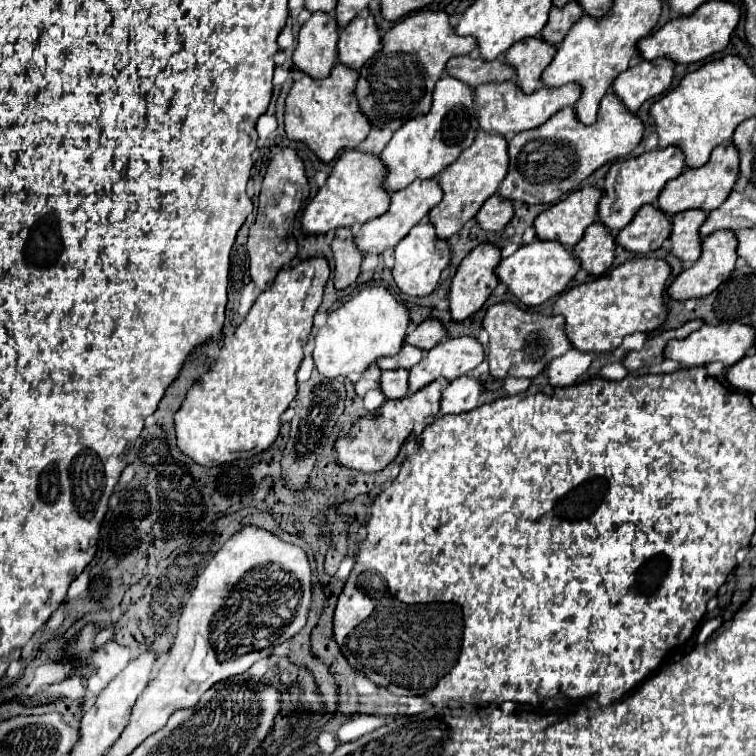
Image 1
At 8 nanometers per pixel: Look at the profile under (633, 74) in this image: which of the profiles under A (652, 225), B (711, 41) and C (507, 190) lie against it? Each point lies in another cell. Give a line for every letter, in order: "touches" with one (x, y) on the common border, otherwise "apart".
A: apart
B: touches (661, 57)
C: touches (621, 102)

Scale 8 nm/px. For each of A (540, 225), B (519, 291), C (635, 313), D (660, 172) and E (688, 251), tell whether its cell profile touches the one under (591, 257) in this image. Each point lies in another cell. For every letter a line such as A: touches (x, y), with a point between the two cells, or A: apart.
A: touches (584, 233)
B: touches (576, 257)
C: touches (601, 274)
D: touches (606, 227)
E: apart

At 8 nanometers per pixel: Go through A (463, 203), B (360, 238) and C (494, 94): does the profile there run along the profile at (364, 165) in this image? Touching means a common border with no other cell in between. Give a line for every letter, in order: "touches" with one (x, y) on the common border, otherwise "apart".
A: apart
B: touches (376, 217)
C: apart

